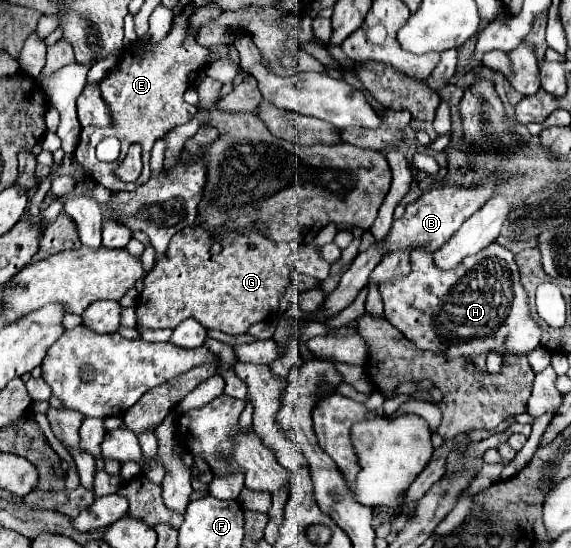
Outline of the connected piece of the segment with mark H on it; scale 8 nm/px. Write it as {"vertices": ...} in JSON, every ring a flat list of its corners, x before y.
{"vertices":[[491,243,479,253,465,257,457,267,453,269,439,269,433,259,433,251,427,251,425,247,417,247,411,253,411,271,405,275,395,275,393,279,379,285,379,293,385,305,385,319,397,327,417,349,431,351,435,355,445,355,447,359,463,357,467,361,473,361,479,355,499,353,501,357,507,355,529,355,537,347,541,347,541,333,543,329,537,325,537,321,531,317,529,311,529,299,527,291,521,283,521,275,515,263,515,255,499,245]]}

